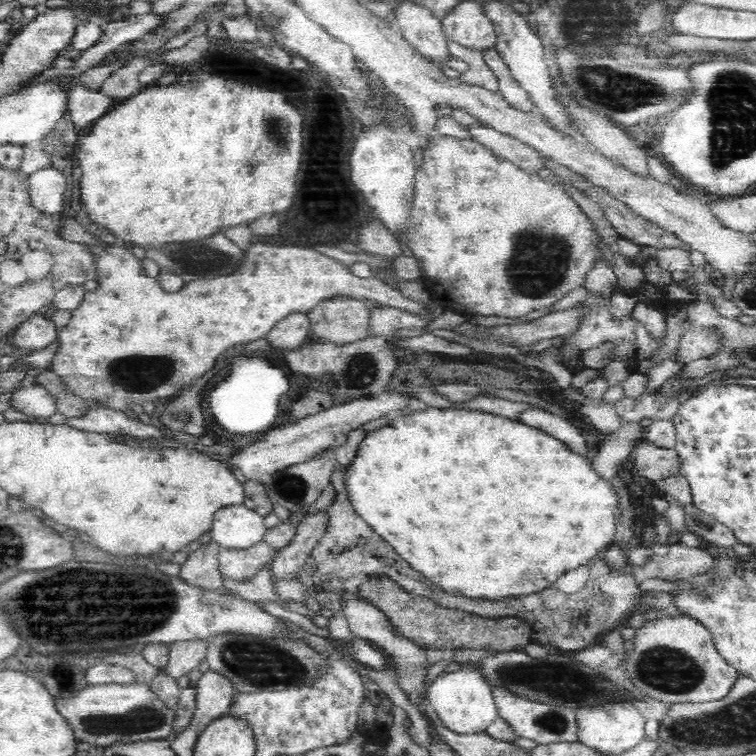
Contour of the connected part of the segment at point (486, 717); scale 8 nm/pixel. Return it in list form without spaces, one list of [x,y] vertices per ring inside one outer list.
[[[461,668],[456,672],[440,673],[430,684],[428,700],[443,726],[458,734],[476,734],[486,731],[499,716],[490,682],[476,668]]]

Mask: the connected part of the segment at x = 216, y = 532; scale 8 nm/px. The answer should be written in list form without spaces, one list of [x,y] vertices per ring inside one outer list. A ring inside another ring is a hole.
[[[243,502],[224,505],[214,513],[211,536],[222,547],[246,548],[262,541],[264,516]]]

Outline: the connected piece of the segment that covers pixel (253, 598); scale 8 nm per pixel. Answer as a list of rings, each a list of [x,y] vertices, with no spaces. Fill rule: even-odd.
[[[271,547],[268,560],[262,565],[262,568],[256,574],[249,578],[245,583],[241,582],[239,586],[230,584],[241,598],[248,602],[258,603],[262,601],[275,601],[271,591],[274,573],[272,573],[272,564],[280,554],[280,547]]]

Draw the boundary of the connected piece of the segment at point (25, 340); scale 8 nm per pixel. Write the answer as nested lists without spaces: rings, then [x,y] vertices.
[[[38,314],[33,315],[22,324],[22,327],[15,333],[15,342],[12,346],[36,351],[44,349],[58,340],[58,326],[50,318]]]

